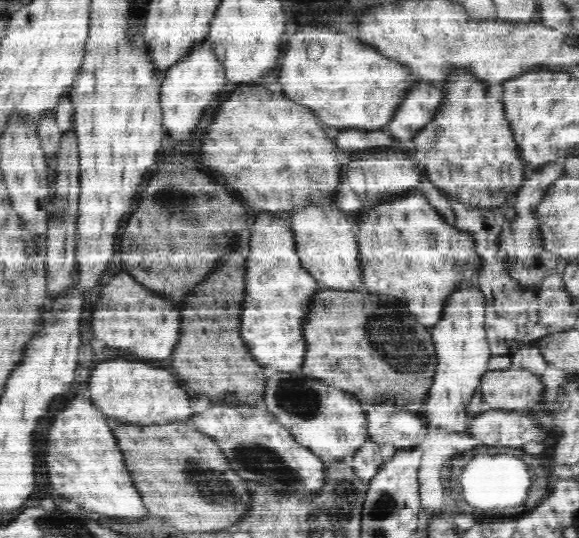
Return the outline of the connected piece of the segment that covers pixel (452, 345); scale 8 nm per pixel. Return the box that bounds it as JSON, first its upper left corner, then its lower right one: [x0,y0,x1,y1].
[426,282,492,435]

